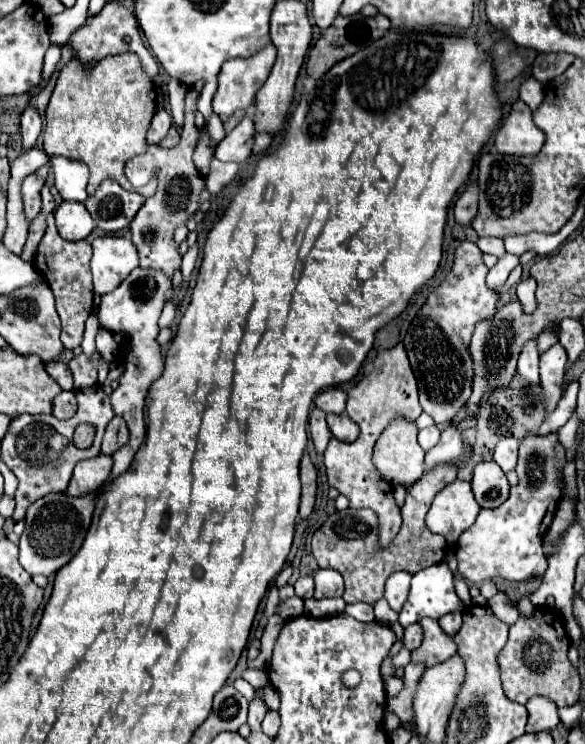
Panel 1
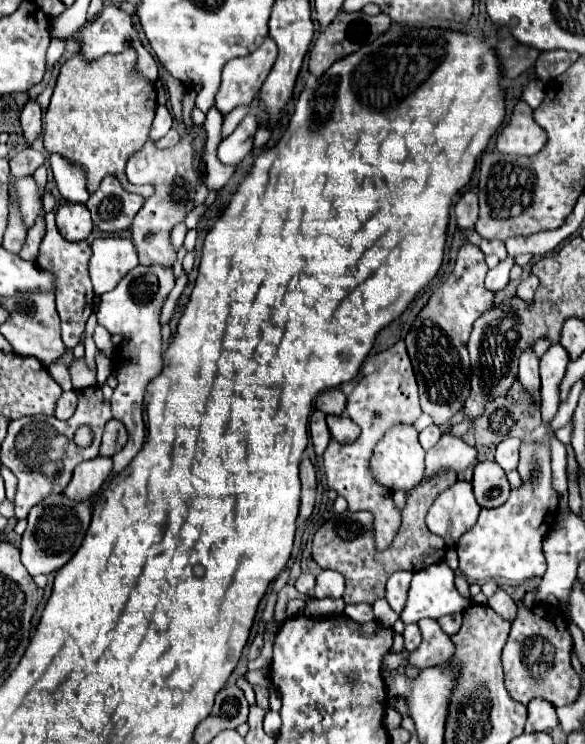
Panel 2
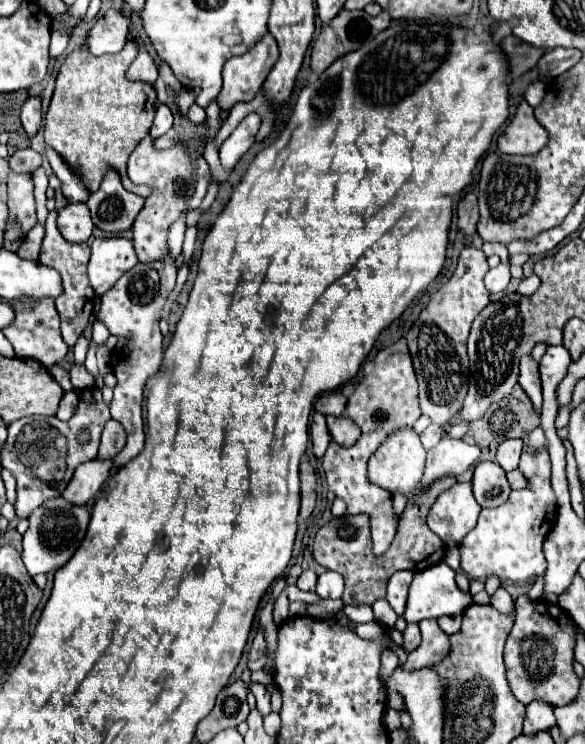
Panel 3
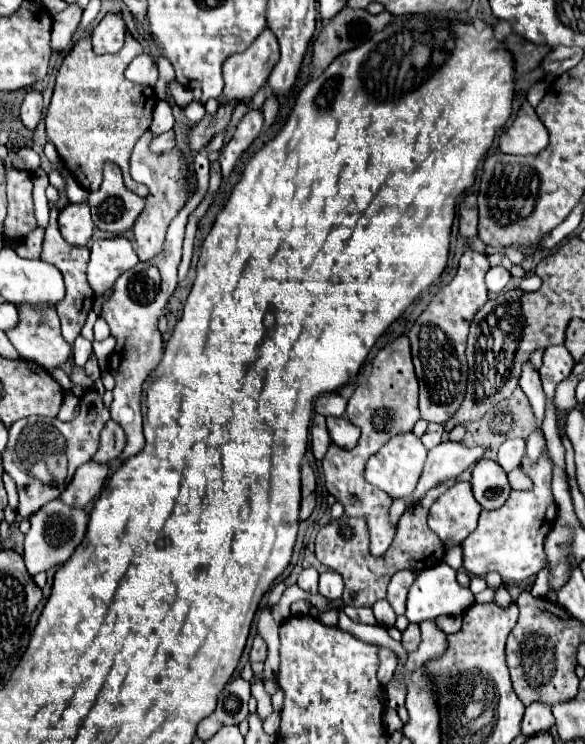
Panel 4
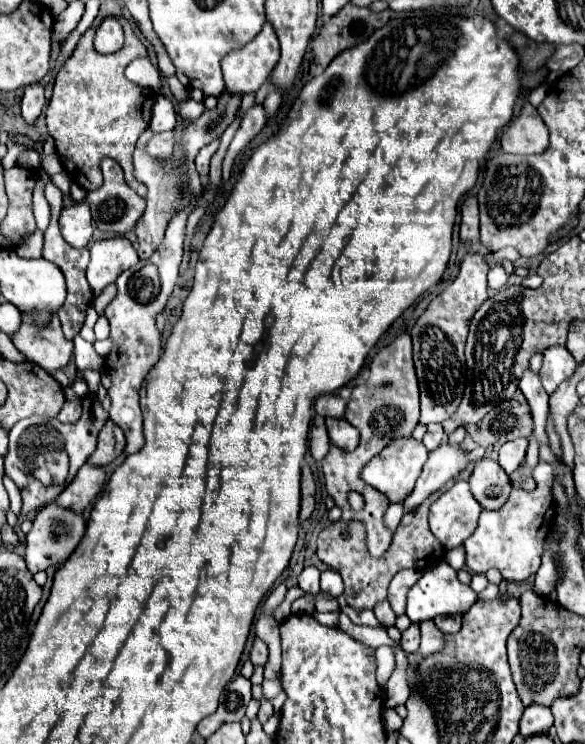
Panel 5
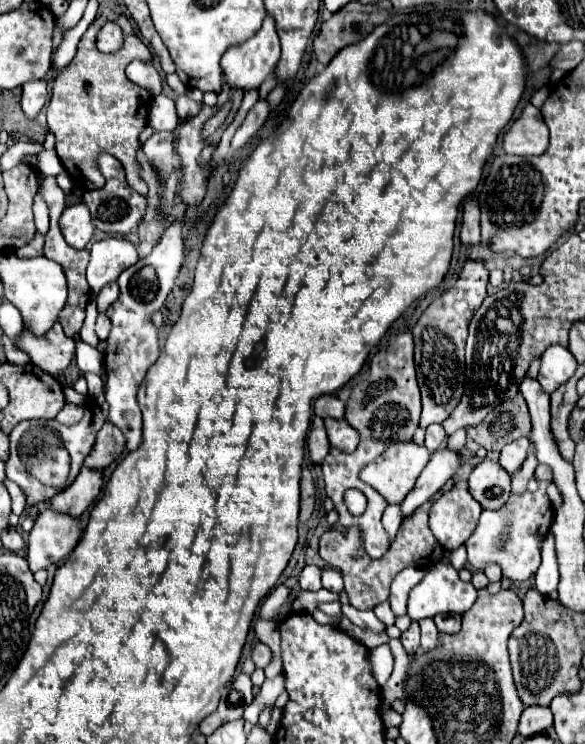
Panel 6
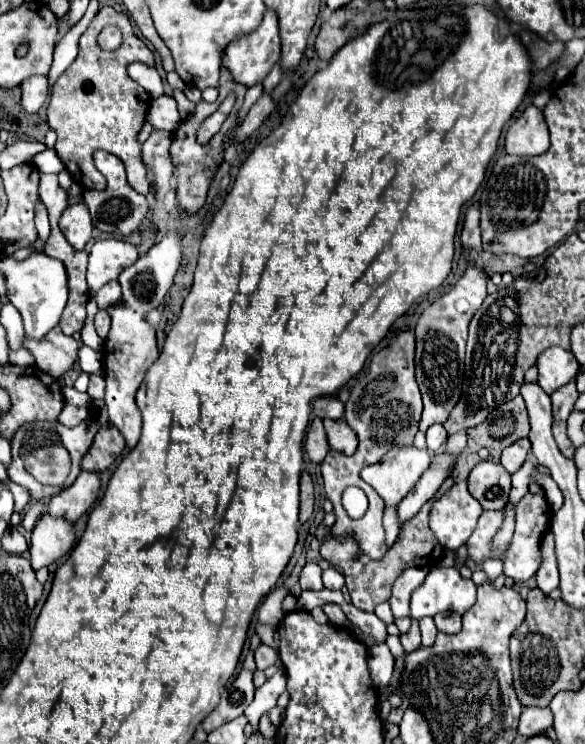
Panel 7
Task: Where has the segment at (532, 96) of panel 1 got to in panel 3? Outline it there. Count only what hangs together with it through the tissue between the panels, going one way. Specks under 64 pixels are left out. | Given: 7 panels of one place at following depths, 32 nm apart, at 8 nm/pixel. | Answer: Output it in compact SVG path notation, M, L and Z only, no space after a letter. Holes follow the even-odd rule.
M536 80L536 82L532 82L530 88L526 90L524 98L526 98L526 102L528 102L532 108L536 108L536 106L542 102L544 94L546 94L546 84L544 84L542 80Z

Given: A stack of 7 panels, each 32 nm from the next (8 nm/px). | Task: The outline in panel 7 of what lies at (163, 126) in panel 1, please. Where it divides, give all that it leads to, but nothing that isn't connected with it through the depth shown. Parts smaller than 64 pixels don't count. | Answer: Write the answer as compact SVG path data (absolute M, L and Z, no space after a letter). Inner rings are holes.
M160 96L150 104L150 124L160 130L172 132L180 124L178 104L172 96Z

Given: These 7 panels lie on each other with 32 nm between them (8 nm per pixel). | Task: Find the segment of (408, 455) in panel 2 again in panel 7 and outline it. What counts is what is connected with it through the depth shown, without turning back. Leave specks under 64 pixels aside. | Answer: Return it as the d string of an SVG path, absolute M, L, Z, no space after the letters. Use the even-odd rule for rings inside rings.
M416 446L392 448L380 462L364 468L362 478L380 494L386 506L396 506L428 470L432 456Z

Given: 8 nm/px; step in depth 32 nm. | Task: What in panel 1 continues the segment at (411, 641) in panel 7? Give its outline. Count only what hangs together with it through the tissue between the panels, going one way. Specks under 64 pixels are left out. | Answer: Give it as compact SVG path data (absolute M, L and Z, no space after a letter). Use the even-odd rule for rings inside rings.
M420 624L406 626L402 640L404 640L404 646L408 650L416 650L420 646L420 642L422 642L422 628L420 628Z

